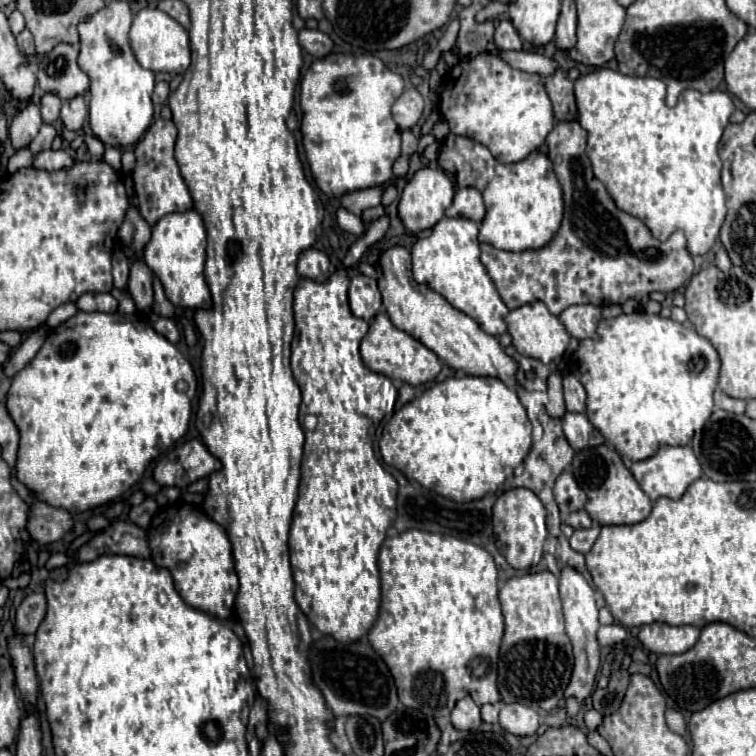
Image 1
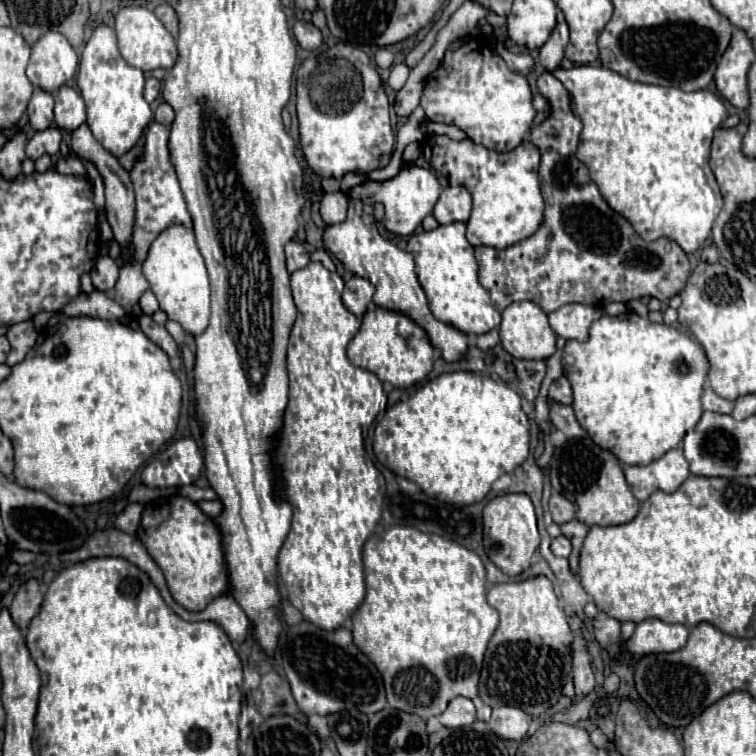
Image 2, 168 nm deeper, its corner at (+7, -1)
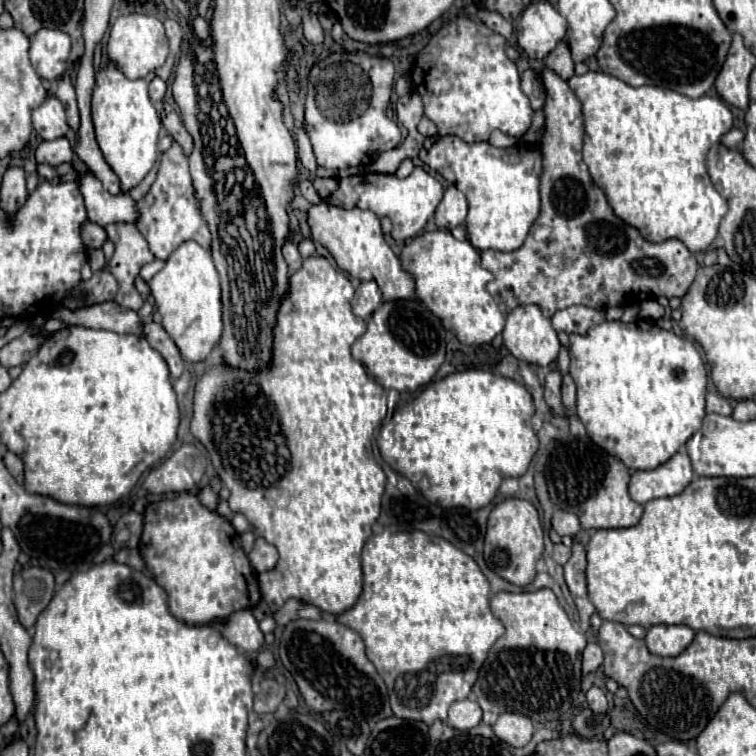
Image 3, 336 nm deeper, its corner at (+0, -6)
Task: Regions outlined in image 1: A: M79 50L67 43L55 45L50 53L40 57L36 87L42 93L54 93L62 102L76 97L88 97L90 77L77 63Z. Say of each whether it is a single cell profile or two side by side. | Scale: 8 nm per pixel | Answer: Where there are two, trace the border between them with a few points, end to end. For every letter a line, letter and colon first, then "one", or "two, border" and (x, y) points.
A: one

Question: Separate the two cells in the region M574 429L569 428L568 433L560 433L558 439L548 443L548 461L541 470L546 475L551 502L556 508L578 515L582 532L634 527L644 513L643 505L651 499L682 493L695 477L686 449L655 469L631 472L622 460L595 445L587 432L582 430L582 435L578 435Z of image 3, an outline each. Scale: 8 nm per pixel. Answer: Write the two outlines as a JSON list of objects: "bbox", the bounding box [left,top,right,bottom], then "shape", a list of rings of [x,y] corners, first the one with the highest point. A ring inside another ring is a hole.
[{"bbox":[541,428,644,532],"shape":[[[569,428],[568,433],[560,433],[558,439],[548,443],[548,461],[541,470],[546,475],[551,502],[556,508],[578,515],[582,532],[634,527],[644,513],[644,506],[630,497],[631,470],[618,457],[595,445],[587,432],[582,430],[582,435],[578,435],[574,429]]]},{"bbox":[629,449,694,506],"shape":[[[681,449],[655,469],[631,472],[629,494],[633,501],[643,506],[651,499],[672,497],[682,493],[694,477],[690,456],[686,449]]]}]

